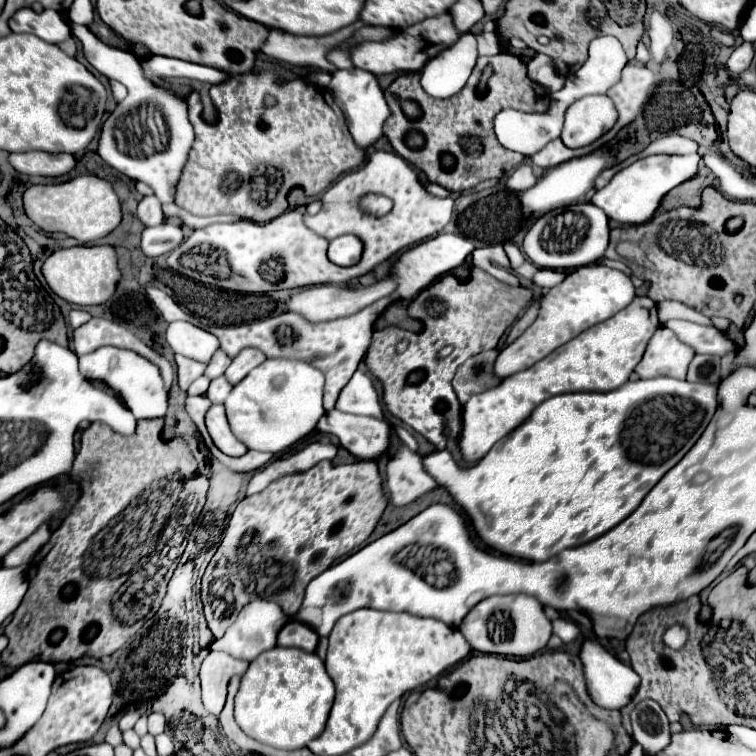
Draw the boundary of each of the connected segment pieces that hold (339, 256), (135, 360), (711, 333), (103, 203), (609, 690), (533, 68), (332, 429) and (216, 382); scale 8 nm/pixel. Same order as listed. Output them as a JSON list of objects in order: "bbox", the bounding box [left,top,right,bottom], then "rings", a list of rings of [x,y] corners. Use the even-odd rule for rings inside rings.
[{"bbox":[328,235,362,265],"rings":[[[340,235],[330,241],[328,259],[336,265],[354,265],[362,257],[362,241],[356,235]]]},{"bbox":[80,347,168,419],"rings":[[[98,347],[98,351],[80,357],[80,373],[90,381],[104,381],[108,387],[112,387],[136,419],[152,419],[166,415],[168,391],[164,389],[164,379],[158,367],[136,351],[118,347]]]},{"bbox":[664,319,735,356],"rings":[[[681,319],[670,320],[664,324],[669,329],[674,329],[682,343],[688,343],[696,354],[724,356],[735,351],[734,343],[725,338],[720,329],[714,326],[704,326]]]},{"bbox":[24,175,122,243],"rings":[[[80,175],[66,183],[56,185],[32,185],[24,191],[26,215],[46,233],[66,233],[82,243],[96,241],[112,233],[122,221],[120,201],[112,185],[96,175]]]},{"bbox":[580,641,640,709],"rings":[[[584,641],[580,659],[584,663],[586,687],[592,701],[604,709],[622,709],[640,683],[632,667],[622,665],[596,641]]]},{"bbox":[528,53,564,91],"rings":[[[538,53],[530,63],[528,63],[528,77],[536,83],[540,83],[542,87],[550,89],[550,91],[558,91],[564,87],[564,77],[556,73],[556,67],[554,67],[554,61],[544,55],[544,53]]]},{"bbox":[318,409,391,461],"rings":[[[332,409],[320,419],[318,431],[334,435],[350,455],[362,461],[375,460],[391,448],[390,425],[371,416],[348,415]]]},{"bbox":[206,376,230,403],"rings":[[[220,376],[211,381],[206,396],[213,403],[222,403],[230,393],[230,386],[224,376]]]}]

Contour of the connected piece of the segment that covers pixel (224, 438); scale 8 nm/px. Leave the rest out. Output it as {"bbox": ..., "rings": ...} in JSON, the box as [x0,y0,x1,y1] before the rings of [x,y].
{"bbox":[206,405,248,457],"rings":[[[212,405],[208,415],[206,415],[206,427],[208,427],[208,433],[212,437],[212,441],[216,443],[216,447],[230,455],[230,457],[240,457],[244,455],[248,449],[244,447],[244,443],[240,443],[234,433],[230,431],[228,427],[228,421],[226,421],[226,413],[224,413],[224,405]]]}

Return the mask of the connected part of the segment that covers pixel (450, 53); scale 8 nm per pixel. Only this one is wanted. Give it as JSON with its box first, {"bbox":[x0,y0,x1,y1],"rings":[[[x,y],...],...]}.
{"bbox":[420,33,477,97],"rings":[[[464,33],[454,45],[426,63],[420,71],[420,84],[432,97],[452,97],[466,85],[477,58],[476,36]]]}

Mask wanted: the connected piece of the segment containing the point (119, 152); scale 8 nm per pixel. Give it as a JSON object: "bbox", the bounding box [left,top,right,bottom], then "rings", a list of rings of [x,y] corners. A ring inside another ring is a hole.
{"bbox":[70,23,194,203],"rings":[[[70,23],[70,25],[72,25],[72,35],[82,43],[88,63],[94,65],[108,79],[120,81],[128,89],[128,97],[116,105],[116,109],[112,111],[112,115],[106,119],[106,123],[102,127],[98,155],[110,167],[124,173],[126,177],[150,185],[154,195],[162,203],[172,203],[174,195],[176,195],[176,185],[182,175],[182,167],[186,165],[190,147],[194,143],[194,131],[188,121],[186,101],[176,97],[172,91],[156,87],[148,79],[144,79],[144,71],[142,71],[140,61],[134,53],[122,51],[116,47],[108,47],[96,35],[92,35],[90,29],[84,25],[76,25],[76,23]],[[142,115],[158,119],[156,131],[152,131],[152,129],[146,129],[146,131],[140,129],[140,133],[134,131],[134,123],[138,119],[142,119]]]}

